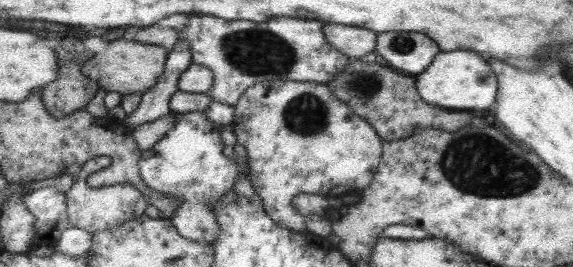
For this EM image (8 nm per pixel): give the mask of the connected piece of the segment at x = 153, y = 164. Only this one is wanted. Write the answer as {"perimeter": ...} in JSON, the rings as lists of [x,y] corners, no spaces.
{"perimeter":[[[203,111],[185,112],[184,114],[170,113],[170,115],[175,116],[175,125],[150,149],[141,152],[140,175],[146,186],[177,202],[177,209],[170,220],[176,227],[177,233],[192,242],[208,245],[215,240],[215,234],[219,232],[214,206],[224,193],[233,188],[239,169],[232,159],[228,160],[222,156],[222,142],[220,142],[218,130],[214,130],[214,126],[206,120]]]}

